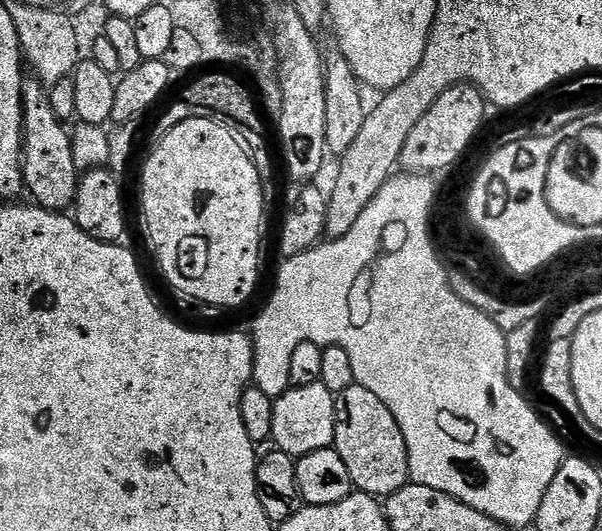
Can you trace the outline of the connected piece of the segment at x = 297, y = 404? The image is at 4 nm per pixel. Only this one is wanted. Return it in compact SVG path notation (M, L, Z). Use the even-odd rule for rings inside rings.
M319 382L305 386L292 386L285 389L281 398L273 401L273 428L271 441L275 449L286 452L291 458L297 459L310 452L327 450L336 441L336 395Z

